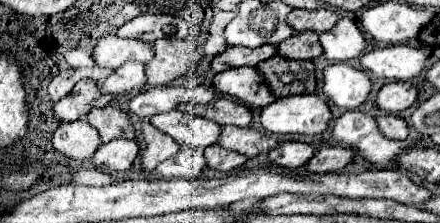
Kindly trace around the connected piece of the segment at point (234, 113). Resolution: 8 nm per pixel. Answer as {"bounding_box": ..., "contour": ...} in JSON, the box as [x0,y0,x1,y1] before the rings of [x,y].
{"bounding_box":[178,99,252,127],"contour":[[[218,99],[214,103],[208,105],[190,105],[184,103],[178,107],[180,111],[186,113],[194,113],[194,115],[202,115],[204,119],[216,121],[218,125],[238,125],[238,127],[248,127],[252,121],[252,113],[246,105],[242,103],[234,103],[230,99]]]}

